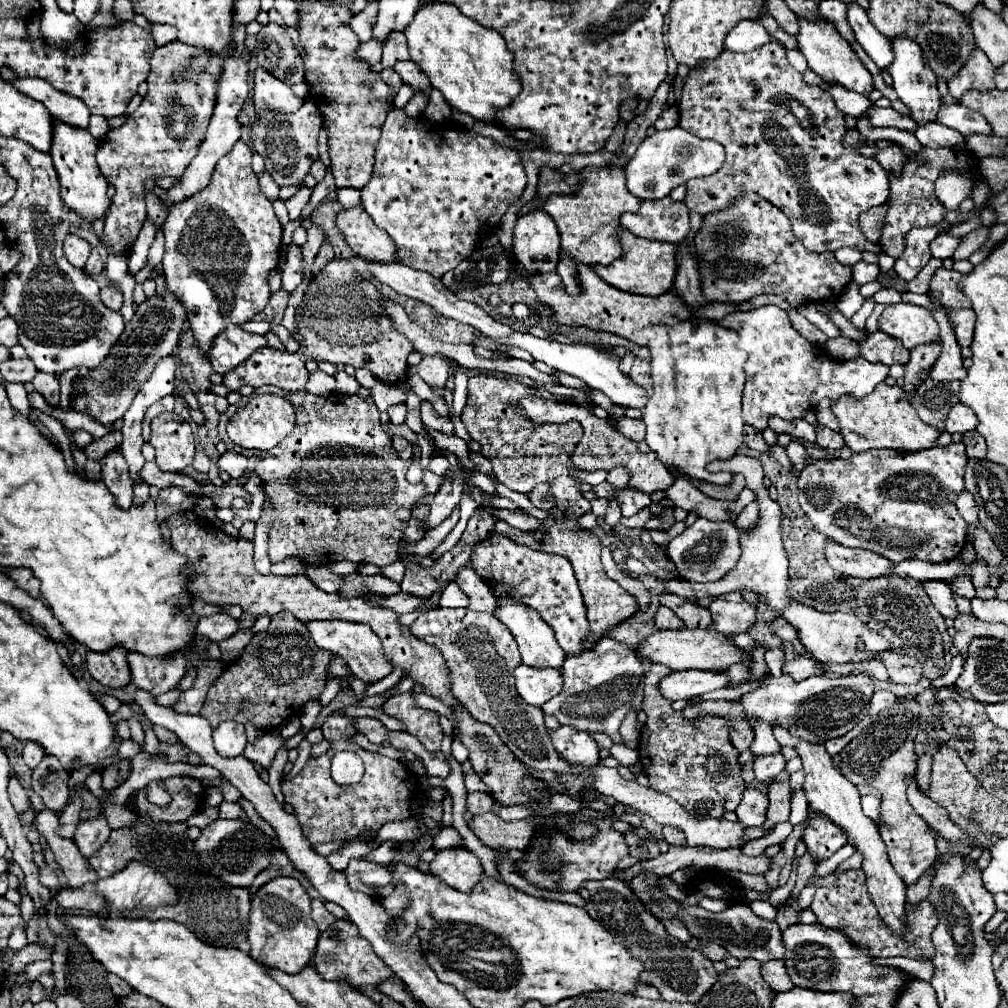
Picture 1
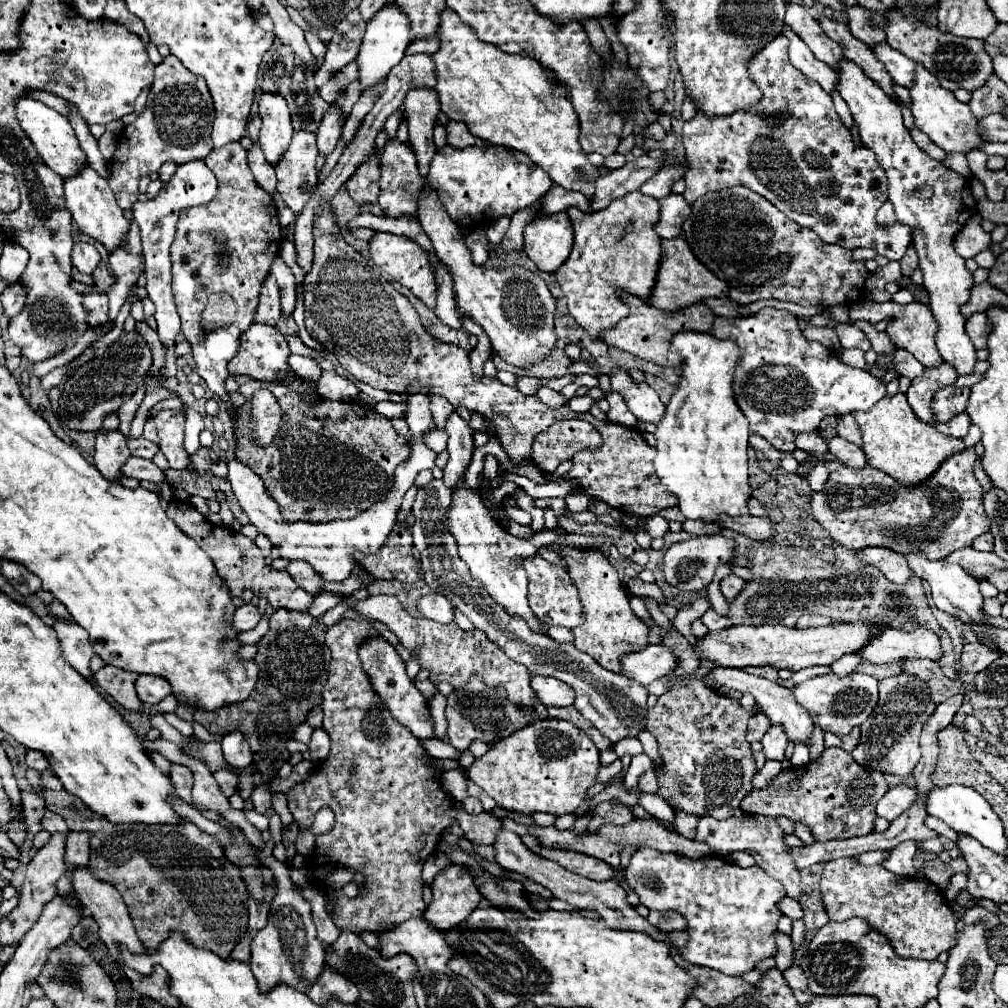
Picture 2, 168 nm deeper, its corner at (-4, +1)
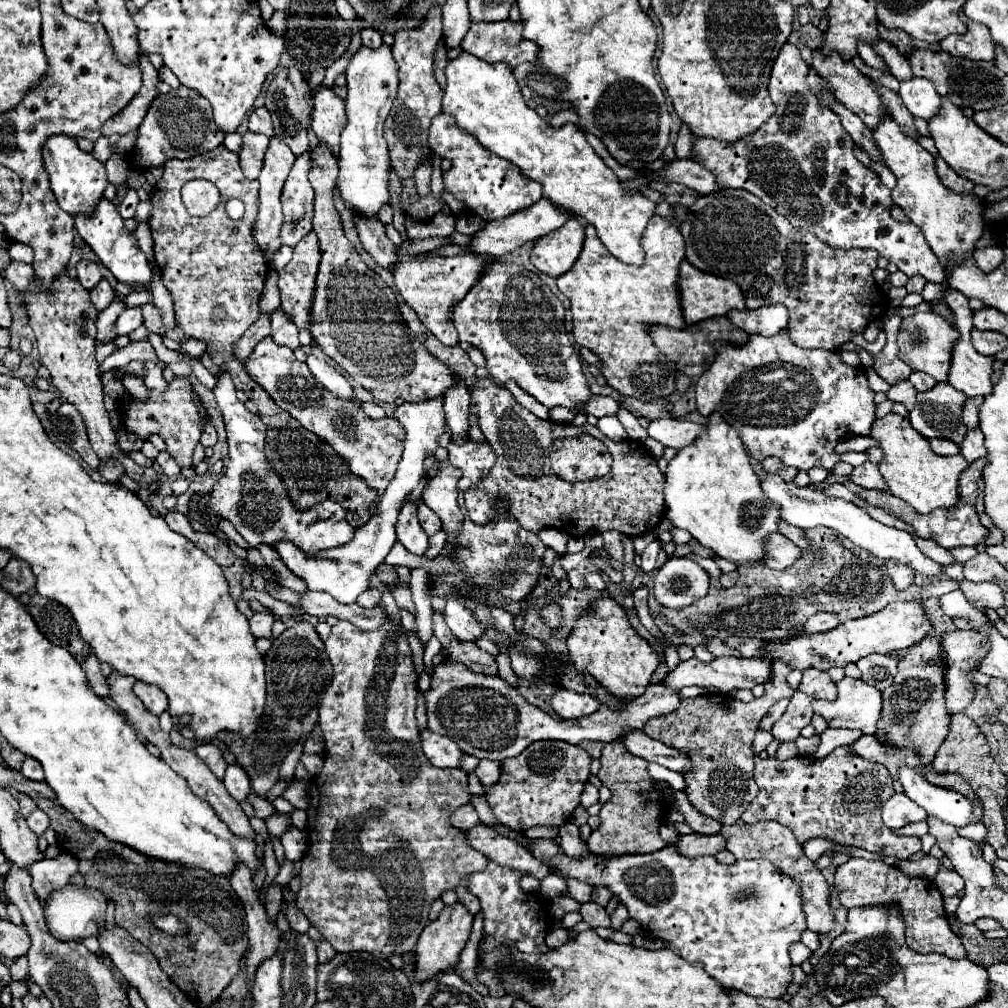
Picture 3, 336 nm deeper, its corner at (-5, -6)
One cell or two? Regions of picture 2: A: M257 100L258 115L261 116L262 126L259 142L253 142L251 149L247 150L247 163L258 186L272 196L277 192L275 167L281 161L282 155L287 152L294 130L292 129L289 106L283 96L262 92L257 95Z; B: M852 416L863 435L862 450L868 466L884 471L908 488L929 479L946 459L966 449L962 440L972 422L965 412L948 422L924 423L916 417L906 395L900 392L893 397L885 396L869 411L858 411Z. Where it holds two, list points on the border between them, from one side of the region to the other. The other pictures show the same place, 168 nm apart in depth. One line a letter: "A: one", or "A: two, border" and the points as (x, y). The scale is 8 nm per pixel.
A: two, border (258, 142), (264, 158), (274, 168)
B: two, border (934, 425), (941, 433), (962, 439)

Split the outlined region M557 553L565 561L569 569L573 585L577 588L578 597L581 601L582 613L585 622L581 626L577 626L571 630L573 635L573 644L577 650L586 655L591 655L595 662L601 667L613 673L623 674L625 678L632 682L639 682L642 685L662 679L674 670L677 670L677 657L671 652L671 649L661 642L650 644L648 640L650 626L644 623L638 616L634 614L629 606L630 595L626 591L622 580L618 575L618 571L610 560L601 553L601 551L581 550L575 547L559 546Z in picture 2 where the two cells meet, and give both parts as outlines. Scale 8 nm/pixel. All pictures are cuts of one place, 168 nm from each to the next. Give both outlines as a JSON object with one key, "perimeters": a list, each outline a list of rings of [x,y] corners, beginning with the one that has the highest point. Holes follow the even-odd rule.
{"perimeters":[[[[559,546],[557,553],[569,569],[573,585],[577,588],[585,622],[571,630],[577,650],[591,655],[601,667],[622,674],[621,658],[648,647],[650,626],[634,614],[629,606],[630,595],[626,591],[618,571],[601,551],[581,550]]],[[[659,642],[622,656],[621,665],[625,678],[649,685],[677,670],[678,660],[669,647]]]]}

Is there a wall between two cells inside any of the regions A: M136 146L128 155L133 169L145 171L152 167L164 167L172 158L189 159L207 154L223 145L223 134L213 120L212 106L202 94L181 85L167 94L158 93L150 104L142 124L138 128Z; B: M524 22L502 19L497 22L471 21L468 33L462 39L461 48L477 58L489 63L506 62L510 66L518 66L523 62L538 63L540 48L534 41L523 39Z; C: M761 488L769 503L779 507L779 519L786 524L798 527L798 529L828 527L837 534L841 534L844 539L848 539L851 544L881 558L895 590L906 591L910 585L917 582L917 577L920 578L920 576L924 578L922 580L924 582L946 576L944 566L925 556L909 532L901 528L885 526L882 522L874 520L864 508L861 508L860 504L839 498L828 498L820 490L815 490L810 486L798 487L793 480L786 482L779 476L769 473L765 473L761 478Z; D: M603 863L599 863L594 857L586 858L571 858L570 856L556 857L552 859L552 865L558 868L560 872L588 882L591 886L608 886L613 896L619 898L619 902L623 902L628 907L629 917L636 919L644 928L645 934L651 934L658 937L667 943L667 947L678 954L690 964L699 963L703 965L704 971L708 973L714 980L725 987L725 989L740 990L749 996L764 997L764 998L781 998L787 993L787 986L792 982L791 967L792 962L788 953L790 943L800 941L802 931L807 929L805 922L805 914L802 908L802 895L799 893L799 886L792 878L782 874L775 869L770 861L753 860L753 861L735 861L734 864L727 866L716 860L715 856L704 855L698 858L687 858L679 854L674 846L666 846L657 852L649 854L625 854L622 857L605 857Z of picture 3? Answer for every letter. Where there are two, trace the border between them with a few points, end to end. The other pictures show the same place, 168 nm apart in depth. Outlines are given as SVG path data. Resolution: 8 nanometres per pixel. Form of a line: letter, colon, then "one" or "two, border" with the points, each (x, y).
A: one
B: one
C: two, border (883, 561), (886, 559), (900, 561), (907, 565), (916, 577)
D: one

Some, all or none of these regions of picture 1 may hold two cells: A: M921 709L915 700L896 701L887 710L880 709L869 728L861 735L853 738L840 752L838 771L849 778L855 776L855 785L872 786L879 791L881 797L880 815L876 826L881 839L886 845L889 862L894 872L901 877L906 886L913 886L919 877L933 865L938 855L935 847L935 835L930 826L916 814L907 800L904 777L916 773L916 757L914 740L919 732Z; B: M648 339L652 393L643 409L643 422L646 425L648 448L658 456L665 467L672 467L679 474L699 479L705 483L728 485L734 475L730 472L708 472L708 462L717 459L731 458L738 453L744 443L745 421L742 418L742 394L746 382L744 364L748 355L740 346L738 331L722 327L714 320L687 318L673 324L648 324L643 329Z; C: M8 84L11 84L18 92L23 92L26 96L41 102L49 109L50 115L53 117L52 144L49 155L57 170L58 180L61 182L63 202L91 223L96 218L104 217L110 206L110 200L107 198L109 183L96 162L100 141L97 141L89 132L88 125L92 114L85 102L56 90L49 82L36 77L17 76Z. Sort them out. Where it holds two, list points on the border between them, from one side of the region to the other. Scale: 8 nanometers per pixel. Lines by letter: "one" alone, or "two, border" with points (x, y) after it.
A: one
B: one
C: two, border (53, 118), (60, 119), (71, 126), (87, 127)

